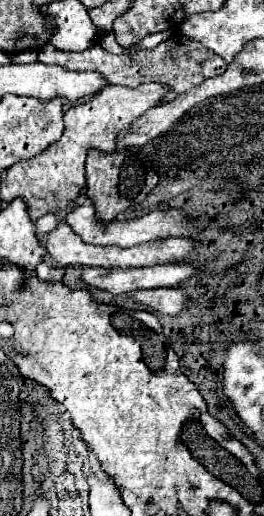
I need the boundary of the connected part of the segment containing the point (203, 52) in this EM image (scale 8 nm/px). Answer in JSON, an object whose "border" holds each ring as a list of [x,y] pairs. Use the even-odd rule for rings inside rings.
{"border":[[[172,33],[172,37],[164,43],[160,43],[156,49],[138,49],[128,55],[112,55],[100,45],[92,45],[90,49],[86,49],[82,53],[64,53],[48,43],[38,51],[38,61],[46,63],[46,65],[60,65],[60,67],[74,69],[74,71],[98,71],[112,85],[138,87],[140,83],[150,83],[150,81],[166,83],[166,85],[170,85],[170,93],[162,99],[162,103],[172,101],[174,97],[194,89],[208,77],[222,75],[228,67],[220,55],[214,55],[210,49],[202,47],[196,41],[190,41],[188,37],[184,37],[180,33]]]}

